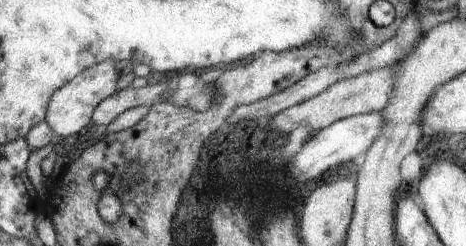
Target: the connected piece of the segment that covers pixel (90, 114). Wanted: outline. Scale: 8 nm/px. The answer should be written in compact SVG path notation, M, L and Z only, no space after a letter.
M115 59L102 61L92 68L81 73L75 81L71 81L63 89L60 89L53 97L52 104L49 106L48 118L49 125L53 127L53 131L61 137L69 137L81 133L91 121L94 121L94 115L97 108L106 99L117 93L117 62Z

